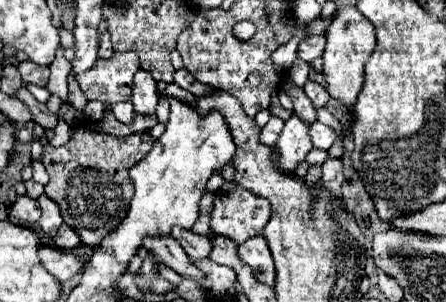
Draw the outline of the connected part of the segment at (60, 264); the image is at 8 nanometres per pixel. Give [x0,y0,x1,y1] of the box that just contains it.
[39,246,87,282]

